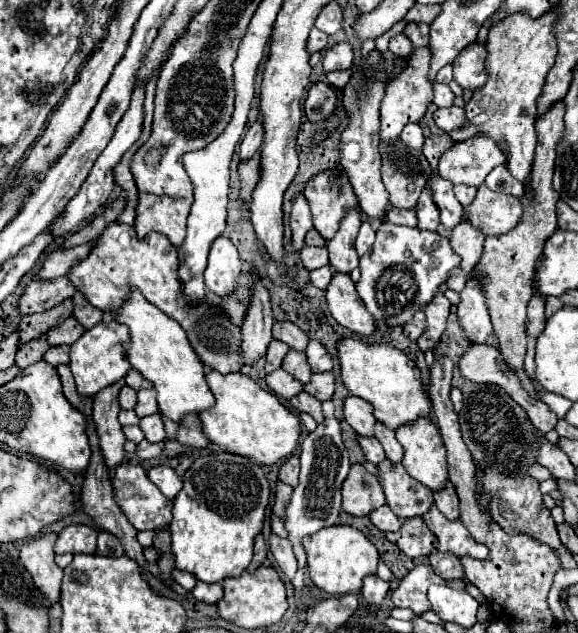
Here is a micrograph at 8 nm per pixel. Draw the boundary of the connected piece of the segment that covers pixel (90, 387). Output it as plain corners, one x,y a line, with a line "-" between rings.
105,319
97,323
95,327
87,329
73,345
71,345
71,373
77,383
77,393
93,397
101,389
117,383
127,375
131,369
131,363
127,359
127,349
131,345
129,329
127,325
115,321
115,319

